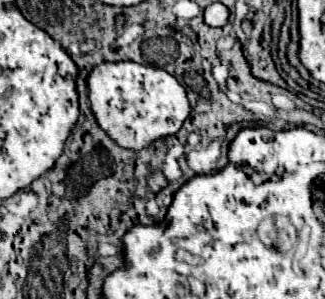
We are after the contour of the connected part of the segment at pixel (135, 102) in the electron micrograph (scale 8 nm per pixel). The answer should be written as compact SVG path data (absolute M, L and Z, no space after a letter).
M133 61L101 63L87 79L89 101L101 129L125 149L139 151L155 139L177 133L189 117L189 101L185 89L175 77L159 67L141 65Z

